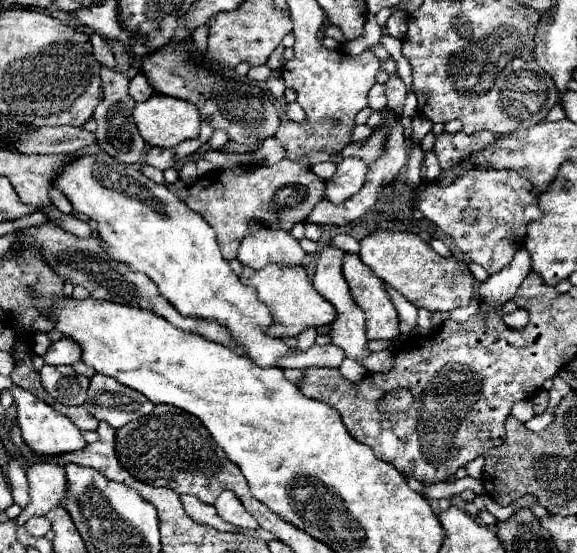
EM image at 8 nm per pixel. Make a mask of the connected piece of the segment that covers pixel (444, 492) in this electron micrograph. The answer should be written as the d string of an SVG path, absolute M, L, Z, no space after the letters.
M462 478L457 479L454 482L439 482L436 484L426 484L424 486L424 498L426 500L440 500L440 498L452 498L456 494L460 494L462 490L474 490L476 494L482 494L484 488L482 488L482 480L476 478Z

